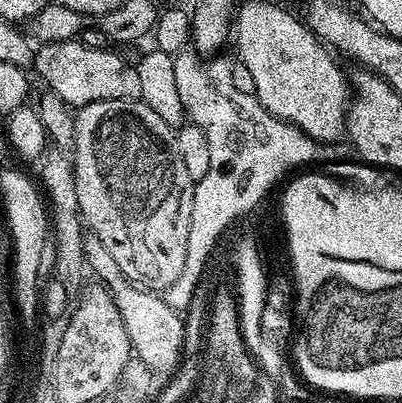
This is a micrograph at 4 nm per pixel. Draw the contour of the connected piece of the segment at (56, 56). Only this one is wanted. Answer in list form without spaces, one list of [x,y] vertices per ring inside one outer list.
[[[79,40],[47,42],[36,47],[32,69],[41,73],[48,89],[70,108],[99,100],[140,99],[139,72],[132,61],[120,58],[113,48],[91,48]]]

